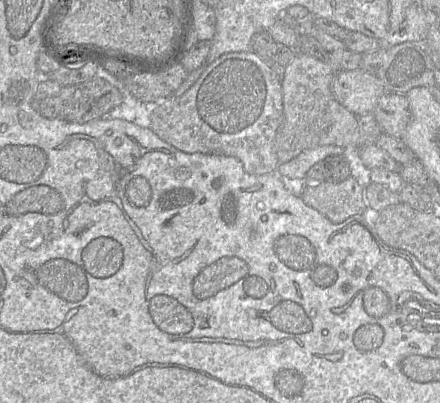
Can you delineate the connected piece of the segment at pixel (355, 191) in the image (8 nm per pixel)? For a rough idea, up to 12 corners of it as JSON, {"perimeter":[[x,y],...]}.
{"perimeter":[[306,183],[300,196],[332,223],[367,208],[365,186]]}

